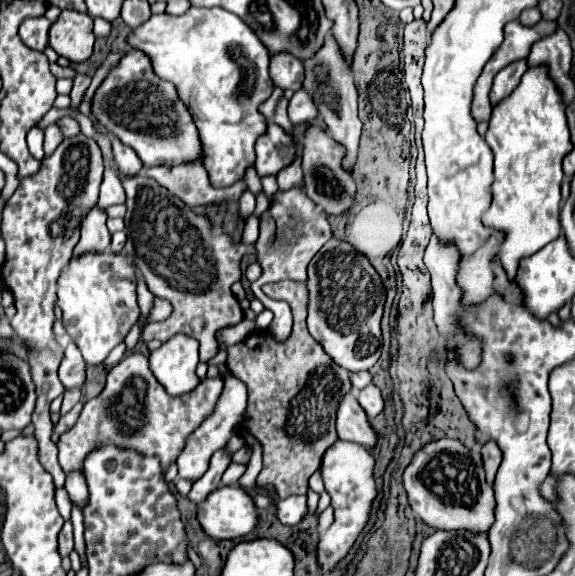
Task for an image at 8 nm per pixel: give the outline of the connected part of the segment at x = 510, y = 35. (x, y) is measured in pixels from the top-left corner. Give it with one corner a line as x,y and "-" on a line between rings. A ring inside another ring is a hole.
540,20
536,26
524,26
520,22
508,22
504,28
504,42
502,46
494,52
494,56
486,62
478,82
476,82
476,98
474,98
474,120
482,122
490,118
492,106
488,100
490,88
492,88
492,80
494,76
506,68
508,64
512,64
514,60
524,60
530,54
530,46
540,40
542,36
556,32
558,24
556,22
548,22
548,20

